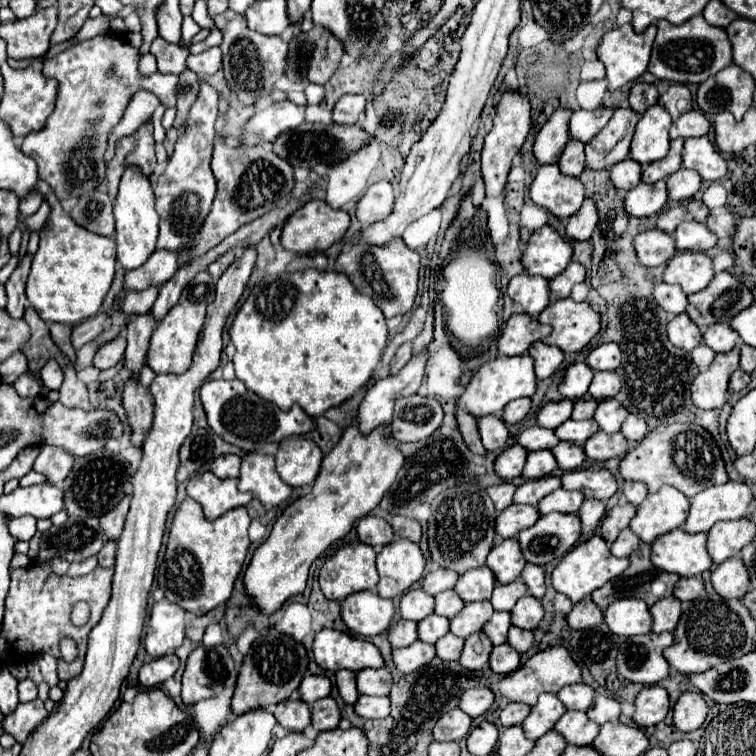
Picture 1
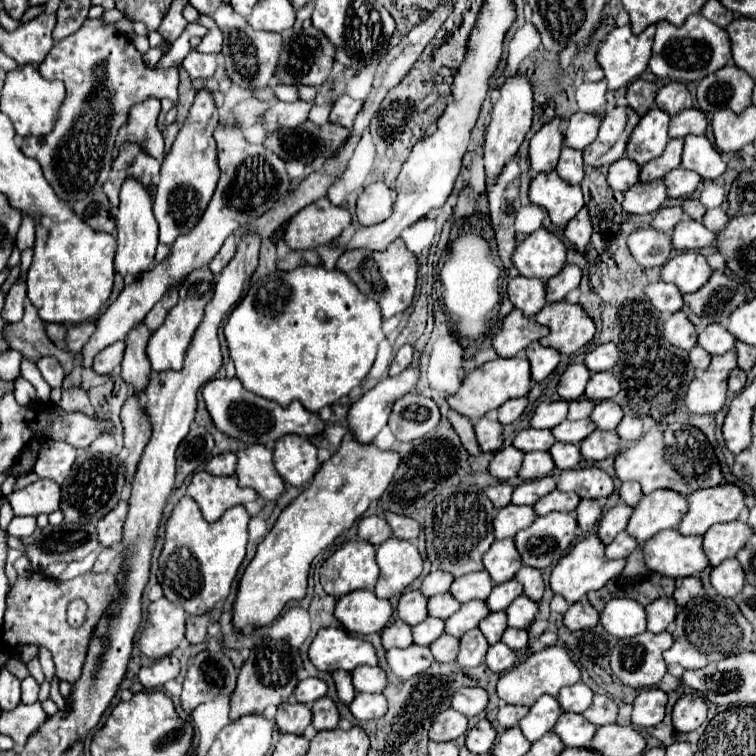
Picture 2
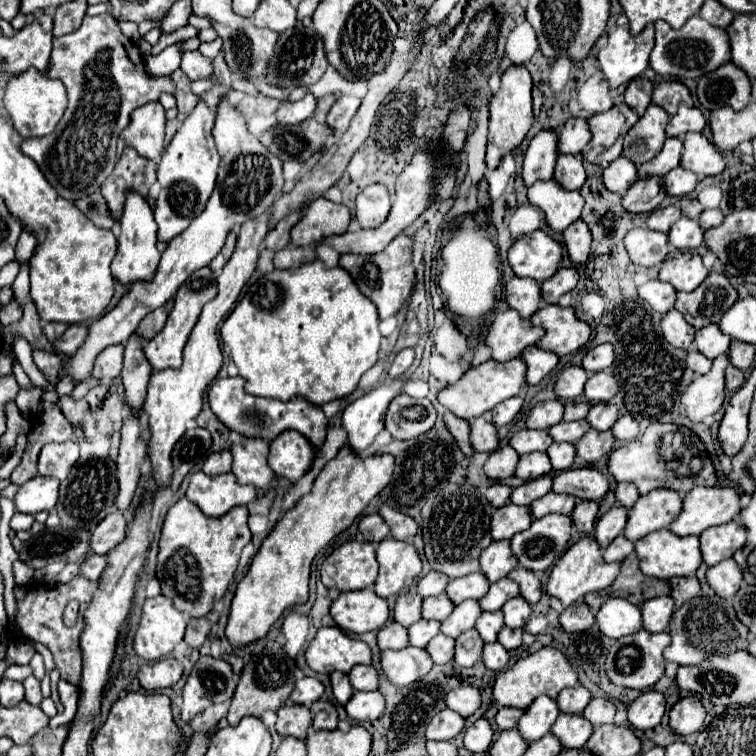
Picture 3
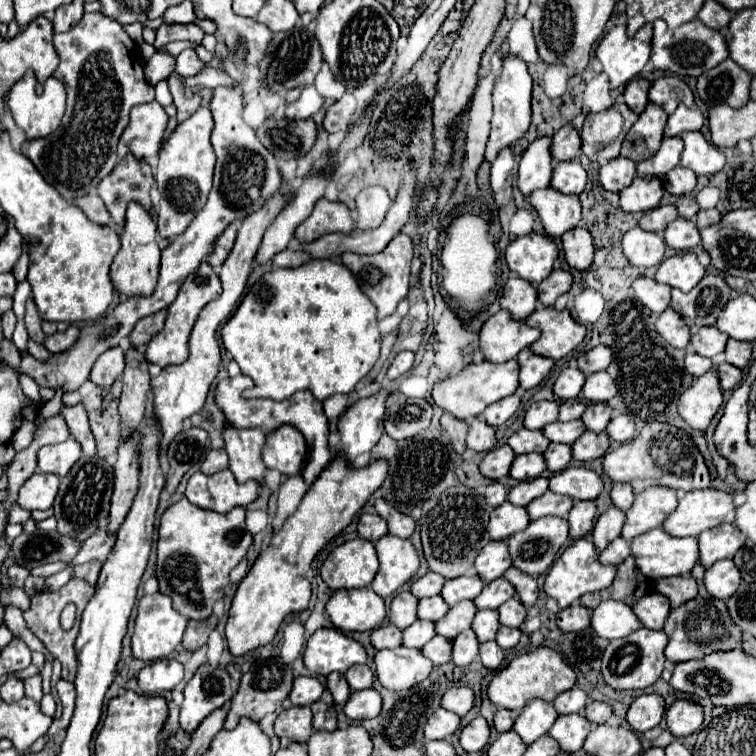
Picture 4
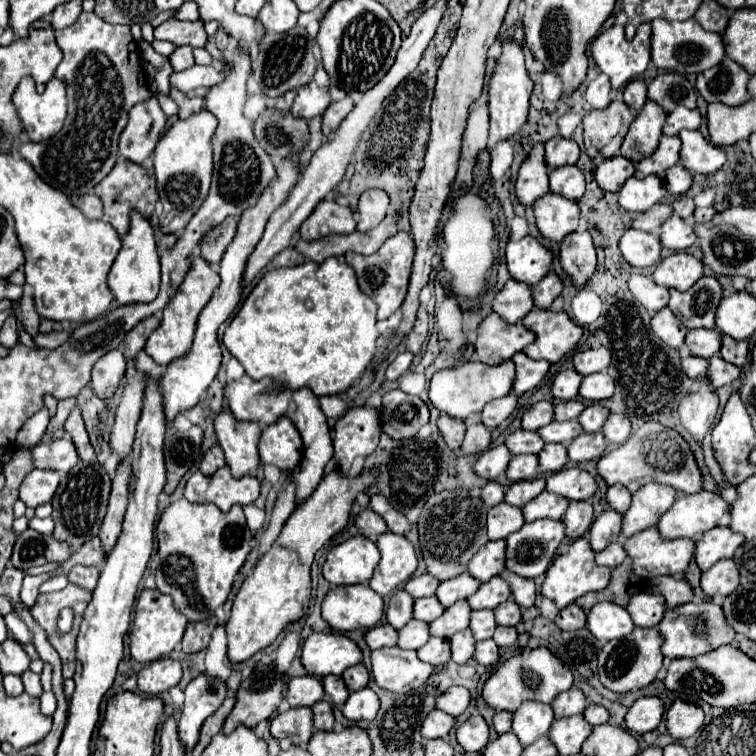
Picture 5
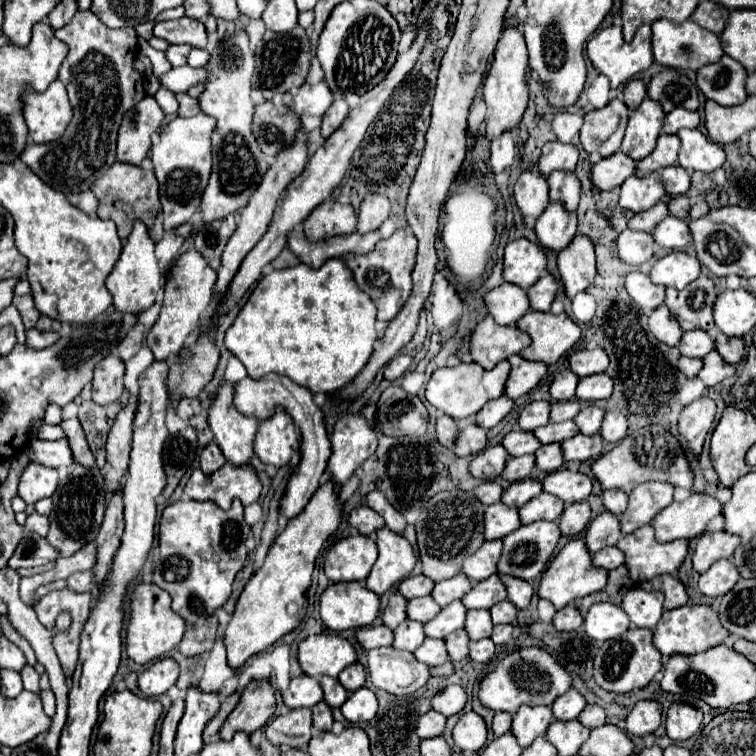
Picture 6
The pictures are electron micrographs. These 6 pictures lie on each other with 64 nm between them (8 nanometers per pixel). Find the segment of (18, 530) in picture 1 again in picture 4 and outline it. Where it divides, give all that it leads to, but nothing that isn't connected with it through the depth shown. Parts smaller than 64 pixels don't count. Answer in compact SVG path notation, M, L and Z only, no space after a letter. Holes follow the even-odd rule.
M14 504L14 508L10 510L10 524L24 524L30 518L30 512L18 504Z

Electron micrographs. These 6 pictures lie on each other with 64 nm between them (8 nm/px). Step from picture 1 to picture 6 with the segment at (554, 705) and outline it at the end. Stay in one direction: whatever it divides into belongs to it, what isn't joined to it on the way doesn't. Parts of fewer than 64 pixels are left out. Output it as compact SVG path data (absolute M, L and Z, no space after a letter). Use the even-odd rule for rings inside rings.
M526 704L520 706L512 720L512 734L516 736L516 742L522 748L528 748L538 736L546 734L546 728L552 722L552 718L554 716L550 708L544 708L544 706L530 708Z

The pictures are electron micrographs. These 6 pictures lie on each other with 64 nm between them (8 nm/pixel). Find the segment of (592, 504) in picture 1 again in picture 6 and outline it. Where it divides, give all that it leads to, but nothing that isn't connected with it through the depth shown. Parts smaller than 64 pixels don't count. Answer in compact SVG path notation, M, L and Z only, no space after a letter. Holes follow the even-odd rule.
M586 502L566 504L562 518L560 518L560 532L566 538L576 538L584 532L584 528L590 522L590 506Z

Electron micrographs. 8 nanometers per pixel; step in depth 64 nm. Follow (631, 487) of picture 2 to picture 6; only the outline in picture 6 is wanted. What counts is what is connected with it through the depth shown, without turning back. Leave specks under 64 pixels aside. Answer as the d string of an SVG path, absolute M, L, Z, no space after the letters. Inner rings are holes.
M606 490L604 492L604 506L606 506L608 512L620 516L624 512L626 504L628 504L628 496L624 492L616 492L616 490Z

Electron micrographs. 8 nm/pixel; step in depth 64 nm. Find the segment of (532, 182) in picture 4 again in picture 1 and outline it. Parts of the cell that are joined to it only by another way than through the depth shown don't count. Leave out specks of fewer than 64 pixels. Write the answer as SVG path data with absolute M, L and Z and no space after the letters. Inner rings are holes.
M556 110L542 126L534 140L534 158L538 164L556 164L560 152L568 144L568 120L572 110Z

